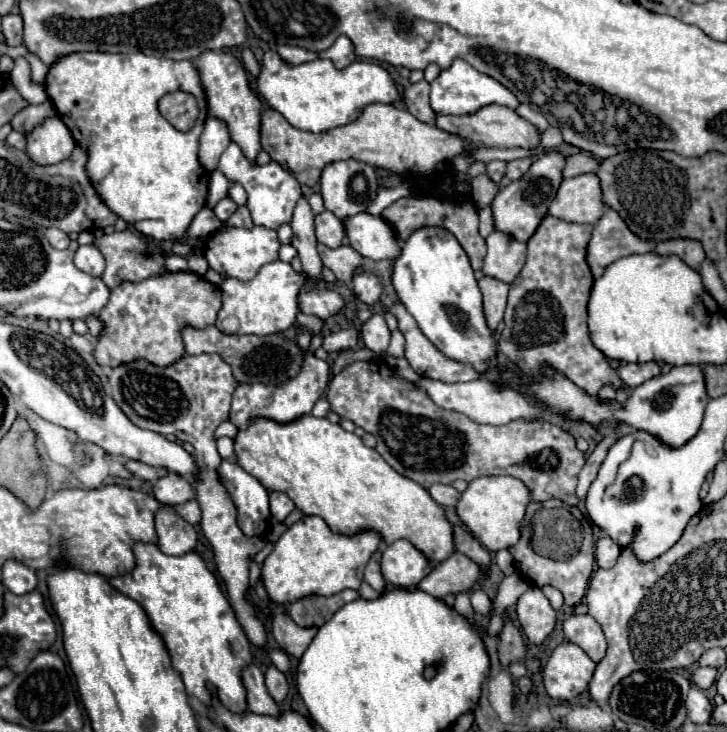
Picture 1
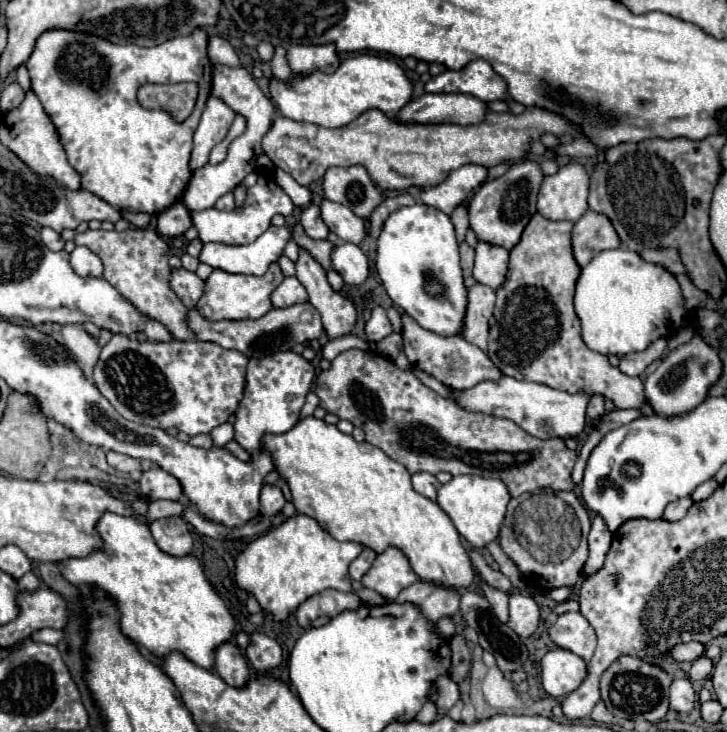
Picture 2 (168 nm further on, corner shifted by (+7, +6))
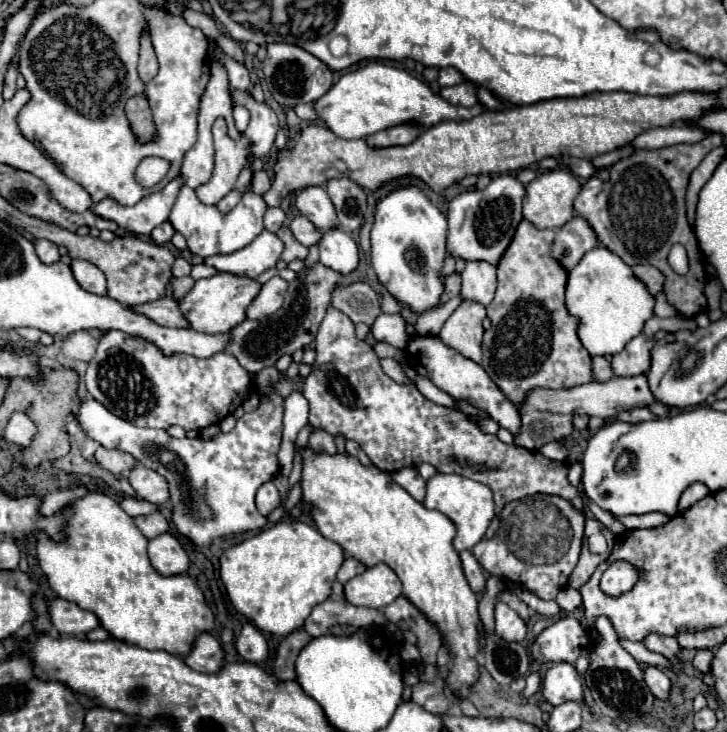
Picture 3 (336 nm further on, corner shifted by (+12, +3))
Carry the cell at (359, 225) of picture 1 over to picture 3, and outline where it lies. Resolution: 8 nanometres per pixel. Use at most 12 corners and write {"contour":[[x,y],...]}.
{"contour":[[304,187],[298,211],[320,231],[336,227],[336,211],[322,187]]}

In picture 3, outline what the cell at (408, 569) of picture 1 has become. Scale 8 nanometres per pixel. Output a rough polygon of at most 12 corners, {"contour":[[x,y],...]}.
{"contour":[[380,563],[344,583],[356,607],[384,609],[402,593]]}

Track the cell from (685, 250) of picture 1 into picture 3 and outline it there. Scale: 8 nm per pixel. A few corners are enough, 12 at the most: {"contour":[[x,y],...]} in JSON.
{"contour":[[634,267],[650,295],[662,291],[664,275],[656,267]]}

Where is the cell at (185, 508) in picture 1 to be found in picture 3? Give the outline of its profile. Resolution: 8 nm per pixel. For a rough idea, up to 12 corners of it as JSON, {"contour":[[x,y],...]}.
{"contour":[[162,513],[134,517],[136,527],[146,539],[168,531]]}

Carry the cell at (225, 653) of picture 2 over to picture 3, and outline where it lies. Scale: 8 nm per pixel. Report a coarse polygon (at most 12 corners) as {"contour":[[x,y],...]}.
{"contour":[[200,633],[184,663],[194,671],[218,671],[222,645]]}

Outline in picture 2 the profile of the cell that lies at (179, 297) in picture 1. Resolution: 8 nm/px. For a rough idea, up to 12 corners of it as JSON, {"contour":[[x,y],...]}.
{"contour":[[185,268],[171,270],[169,286],[195,308],[205,282]]}

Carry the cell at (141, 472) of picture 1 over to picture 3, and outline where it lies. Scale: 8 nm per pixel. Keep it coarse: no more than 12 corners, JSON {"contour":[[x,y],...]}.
{"contour":[[98,447],[94,459],[118,475],[126,471],[126,453]]}

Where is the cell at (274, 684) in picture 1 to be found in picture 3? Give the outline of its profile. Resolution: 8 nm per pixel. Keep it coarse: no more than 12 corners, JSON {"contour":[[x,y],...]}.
{"contour":[[252,623],[236,639],[236,651],[250,663],[268,657],[268,643]]}

